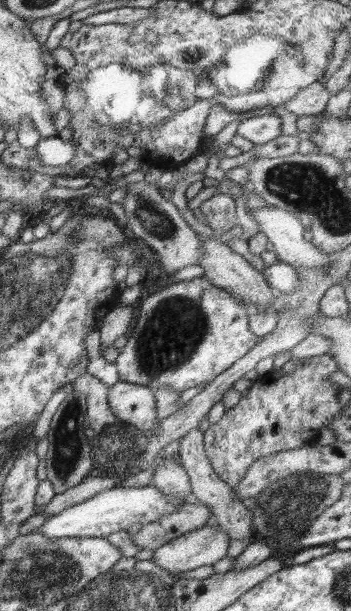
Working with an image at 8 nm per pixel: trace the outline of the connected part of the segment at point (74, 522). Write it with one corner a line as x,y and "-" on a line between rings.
149,484
145,487
114,487
95,494
86,502
62,509
58,514
48,518
38,528
46,538
107,538
109,534
119,530
128,530
134,525
150,523
160,515
172,513
194,496
166,496
162,490

